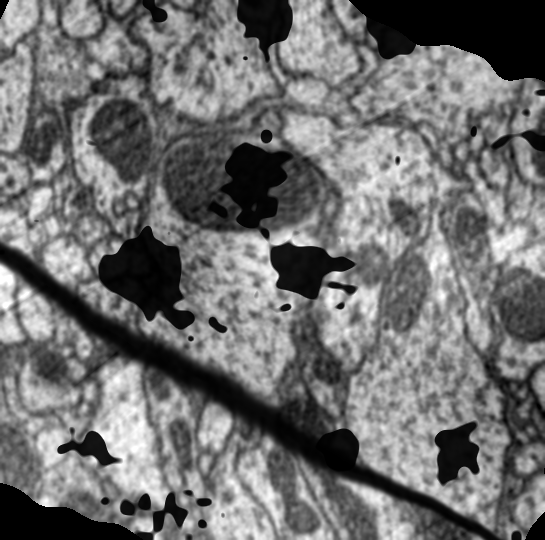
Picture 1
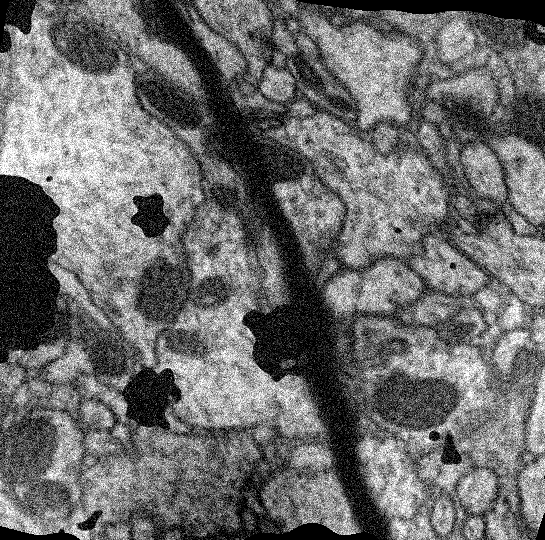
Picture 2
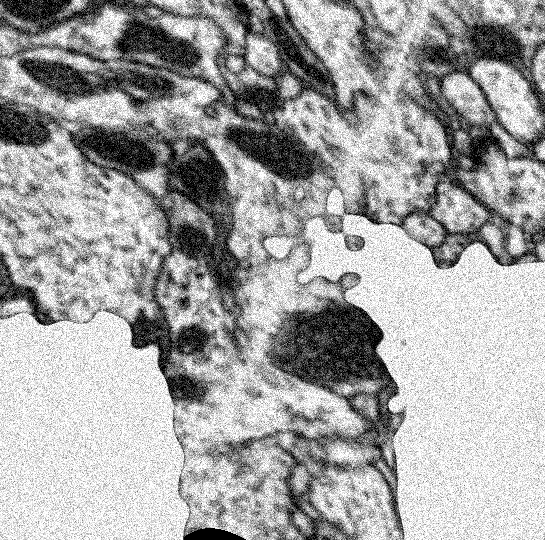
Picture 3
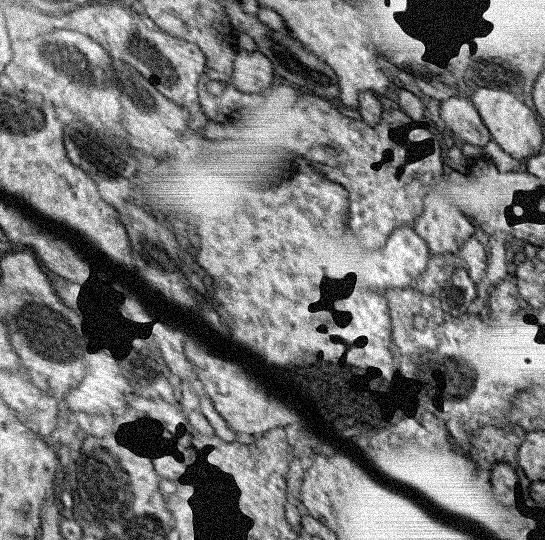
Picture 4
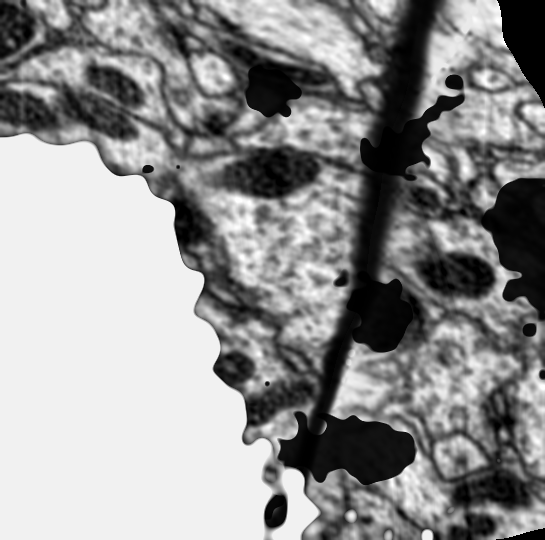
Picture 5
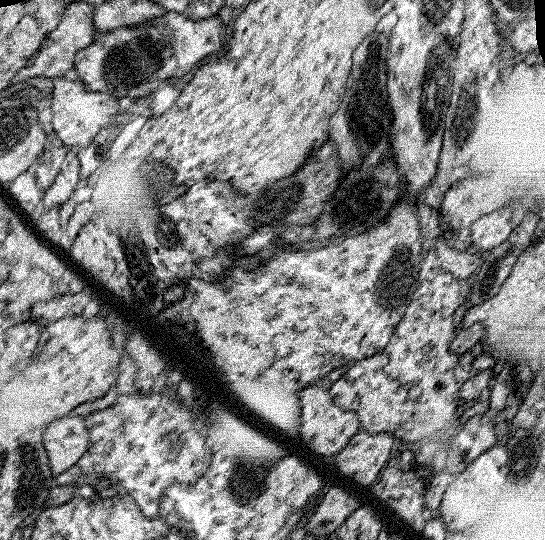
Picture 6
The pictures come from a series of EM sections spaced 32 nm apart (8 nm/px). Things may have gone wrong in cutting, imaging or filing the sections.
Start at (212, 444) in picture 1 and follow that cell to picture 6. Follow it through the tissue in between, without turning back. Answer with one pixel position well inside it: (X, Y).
(488, 233)

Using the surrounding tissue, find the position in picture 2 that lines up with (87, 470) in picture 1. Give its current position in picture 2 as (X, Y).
(409, 32)

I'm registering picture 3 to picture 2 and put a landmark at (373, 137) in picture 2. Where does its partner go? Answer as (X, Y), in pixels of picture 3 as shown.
(359, 118)

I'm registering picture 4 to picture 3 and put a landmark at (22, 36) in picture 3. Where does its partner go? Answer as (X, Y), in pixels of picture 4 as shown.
(46, 18)

